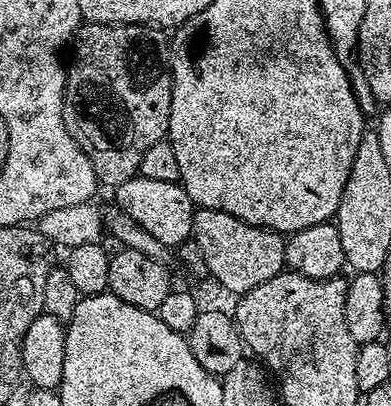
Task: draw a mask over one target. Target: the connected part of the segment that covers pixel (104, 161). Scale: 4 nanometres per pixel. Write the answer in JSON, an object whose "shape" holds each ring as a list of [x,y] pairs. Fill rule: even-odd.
{"shape":[[[85,23],[78,28],[75,34],[75,40],[71,45],[71,53],[73,49],[73,62],[70,60],[67,65],[67,72],[65,75],[65,102],[63,103],[63,119],[65,120],[65,126],[70,135],[75,139],[75,143],[80,147],[83,152],[90,157],[91,167],[95,167],[95,175],[97,176],[98,182],[102,186],[110,185],[110,187],[116,187],[122,185],[127,179],[138,176],[141,171],[141,164],[143,163],[143,151],[147,151],[147,147],[151,147],[151,143],[159,143],[160,141],[166,140],[169,132],[169,116],[171,115],[171,95],[173,94],[173,71],[169,67],[169,55],[171,52],[171,41],[167,36],[166,30],[160,27],[154,27],[152,25],[95,25],[92,23]]]}

